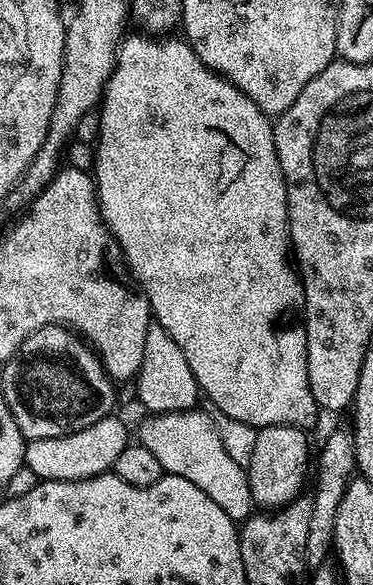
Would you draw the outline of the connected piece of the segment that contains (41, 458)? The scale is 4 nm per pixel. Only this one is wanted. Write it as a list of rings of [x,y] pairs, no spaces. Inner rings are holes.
[[[117,416],[101,418],[83,430],[74,430],[71,434],[58,438],[36,439],[26,443],[26,461],[24,465],[36,472],[39,480],[47,482],[75,482],[81,478],[94,478],[107,473],[113,467],[116,456],[124,452],[128,445],[126,426]]]

